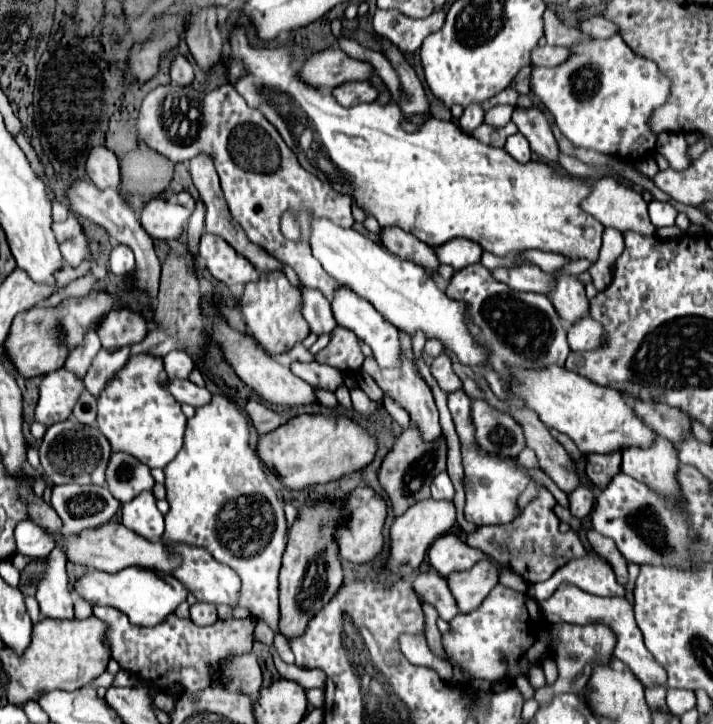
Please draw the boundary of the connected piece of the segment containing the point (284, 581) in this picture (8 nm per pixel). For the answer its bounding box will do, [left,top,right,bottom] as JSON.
[279,502,343,640]

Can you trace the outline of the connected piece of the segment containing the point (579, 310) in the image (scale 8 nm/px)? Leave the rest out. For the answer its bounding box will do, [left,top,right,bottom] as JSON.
[549,274,589,326]

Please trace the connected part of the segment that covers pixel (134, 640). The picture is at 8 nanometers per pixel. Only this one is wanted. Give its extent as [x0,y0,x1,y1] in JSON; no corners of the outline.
[93,606,253,702]

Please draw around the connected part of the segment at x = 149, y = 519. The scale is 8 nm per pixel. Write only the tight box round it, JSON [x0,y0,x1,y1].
[121,492,163,540]

